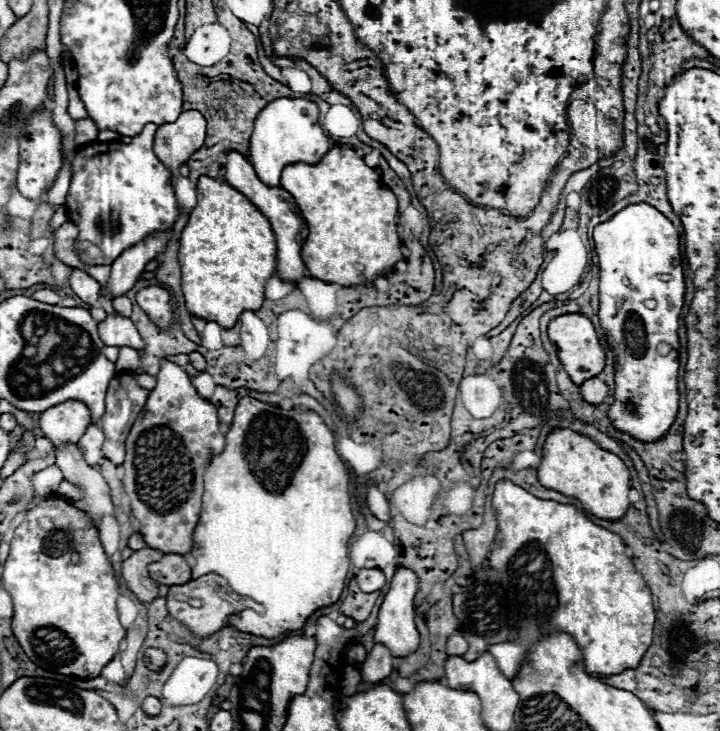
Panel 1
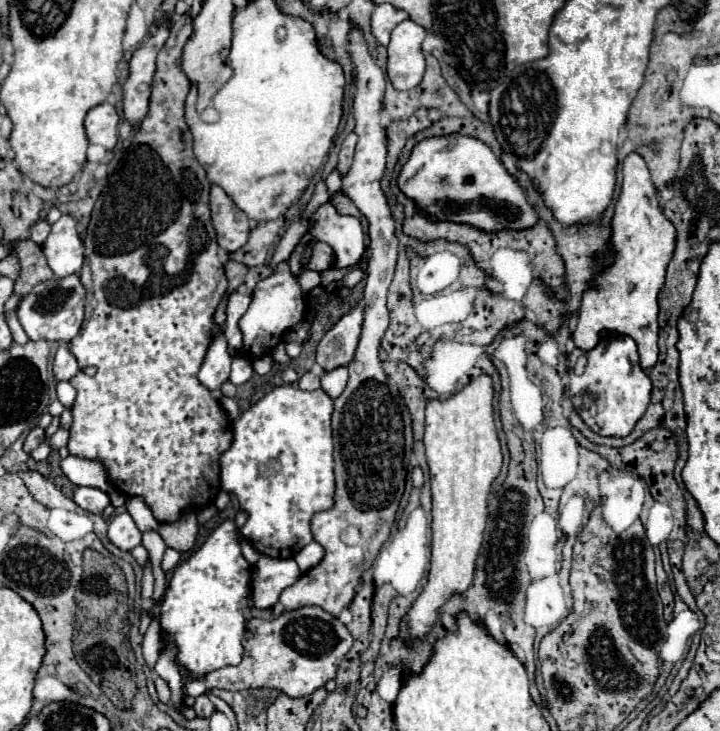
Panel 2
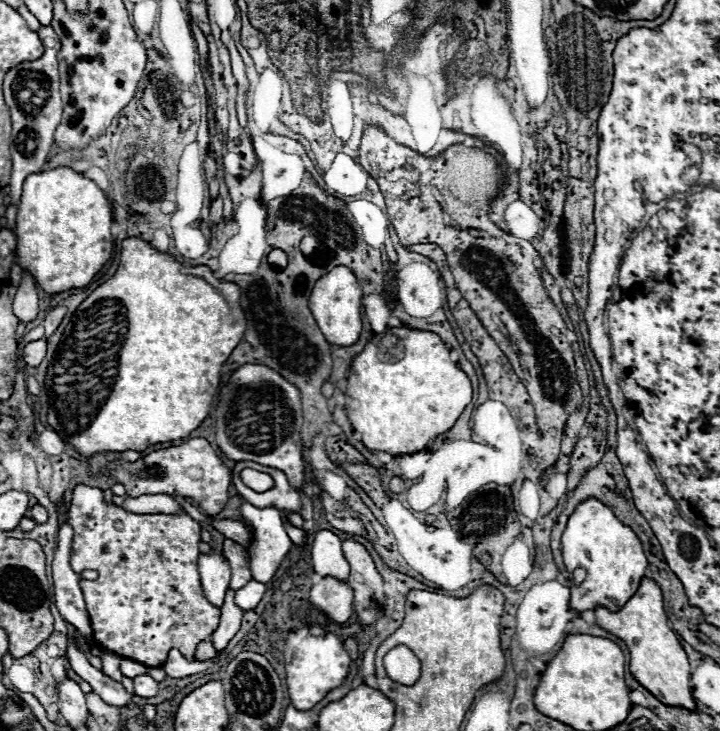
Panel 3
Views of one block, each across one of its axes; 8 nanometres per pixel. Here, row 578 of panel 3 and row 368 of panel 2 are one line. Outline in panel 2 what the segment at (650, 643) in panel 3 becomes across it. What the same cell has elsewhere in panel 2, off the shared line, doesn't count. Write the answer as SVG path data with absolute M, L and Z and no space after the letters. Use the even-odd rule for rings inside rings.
M628 154L622 172L624 184L612 218L616 264L598 276L590 286L590 292L582 298L572 340L580 350L588 352L600 342L604 332L632 336L638 344L640 366L648 370L658 362L658 294L664 286L666 266L676 248L676 230L658 208L658 190L650 180L642 156Z

